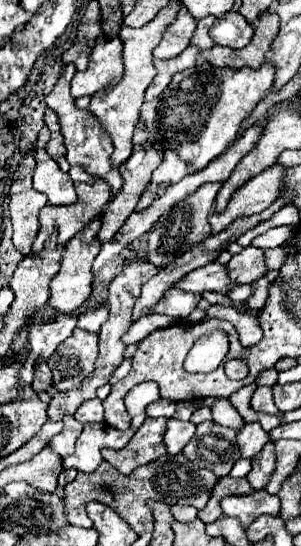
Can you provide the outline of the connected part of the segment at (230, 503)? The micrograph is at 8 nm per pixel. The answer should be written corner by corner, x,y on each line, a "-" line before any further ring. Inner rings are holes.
264,489
250,495
232,495
222,499
222,511
228,517
240,519
240,523
248,527
260,515
278,515
280,499
278,495
270,495

